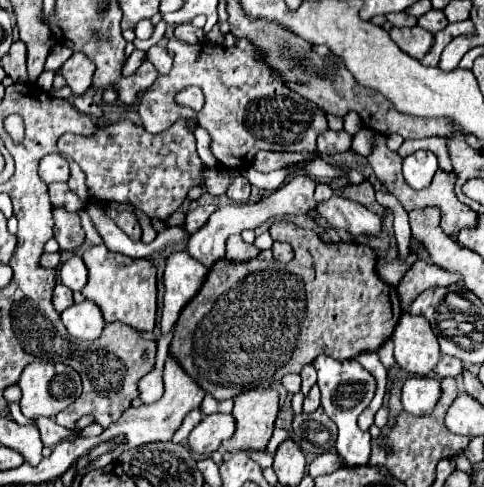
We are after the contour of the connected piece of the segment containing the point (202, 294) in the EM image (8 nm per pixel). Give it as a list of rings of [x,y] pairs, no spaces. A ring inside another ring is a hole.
[[[276,220],[270,234],[274,240],[290,242],[294,258],[282,264],[272,258],[272,250],[264,250],[248,262],[232,262],[228,258],[214,262],[202,290],[184,306],[170,342],[170,356],[216,400],[268,388],[286,374],[300,372],[302,366],[312,364],[320,354],[334,360],[350,360],[362,352],[376,352],[392,336],[402,316],[396,288],[388,286],[376,274],[378,258],[370,246],[358,242],[324,242],[316,232],[296,228],[286,220]]]

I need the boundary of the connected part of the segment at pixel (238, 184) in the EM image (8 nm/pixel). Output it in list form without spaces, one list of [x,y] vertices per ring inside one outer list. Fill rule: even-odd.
[[[244,176],[234,178],[230,188],[228,188],[228,192],[226,192],[226,196],[230,200],[234,200],[236,204],[246,204],[248,198],[250,198],[250,182],[246,182]]]

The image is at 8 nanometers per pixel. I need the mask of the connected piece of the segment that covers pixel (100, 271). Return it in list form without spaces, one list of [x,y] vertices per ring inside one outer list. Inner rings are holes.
[[[104,244],[90,246],[82,254],[88,268],[88,284],[82,296],[100,306],[106,322],[120,320],[136,330],[152,330],[156,322],[156,268],[148,258],[130,258],[108,250]]]

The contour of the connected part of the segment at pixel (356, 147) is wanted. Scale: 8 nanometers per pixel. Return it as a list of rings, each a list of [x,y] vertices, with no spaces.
[[[362,128],[362,134],[352,138],[352,150],[356,154],[368,156],[370,154],[370,138],[372,138],[372,130],[370,128]]]

